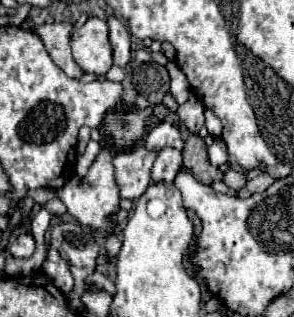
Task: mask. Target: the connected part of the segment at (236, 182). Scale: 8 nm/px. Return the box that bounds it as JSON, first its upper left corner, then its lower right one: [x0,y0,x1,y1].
[223,169,247,189]

